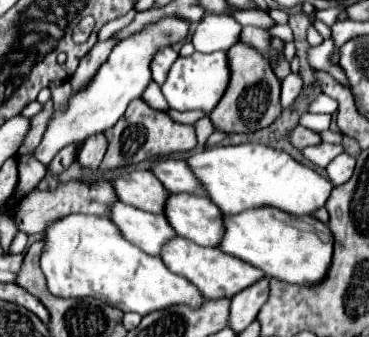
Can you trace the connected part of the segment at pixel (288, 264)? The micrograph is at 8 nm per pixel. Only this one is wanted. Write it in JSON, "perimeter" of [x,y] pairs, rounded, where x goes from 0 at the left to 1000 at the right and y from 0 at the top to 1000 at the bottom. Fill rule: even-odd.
{"perimeter":[[[683,614],[640,638],[607,638],[607,703],[591,739],[710,798],[726,822],[851,846],[889,810],[889,786],[900,780],[900,727],[905,703],[889,668],[856,644],[797,644],[748,614]]]}

